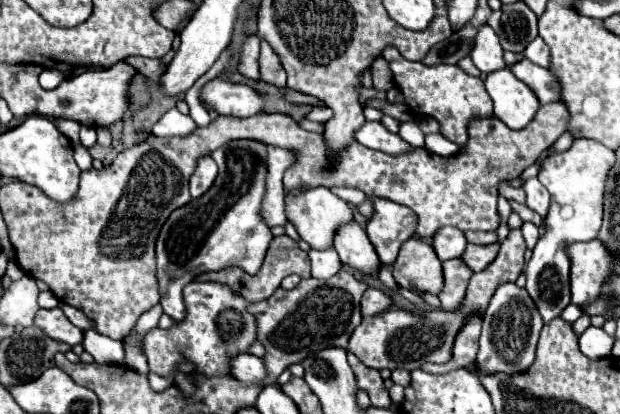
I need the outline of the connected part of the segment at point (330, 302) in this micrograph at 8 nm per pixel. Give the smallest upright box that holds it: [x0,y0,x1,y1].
[248,270,366,382]

